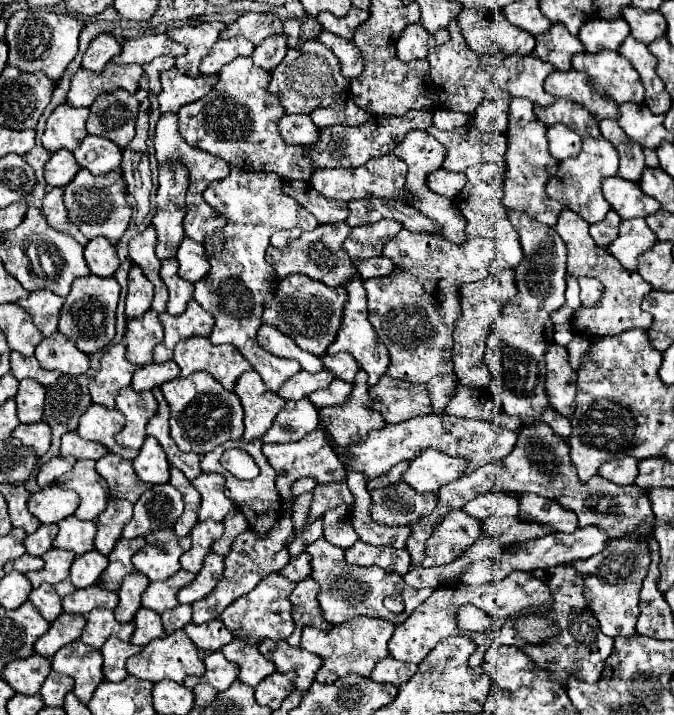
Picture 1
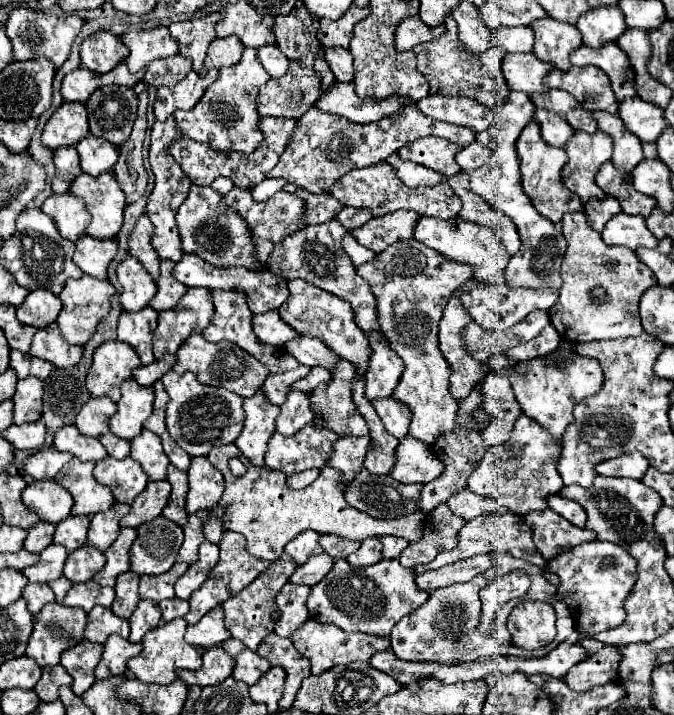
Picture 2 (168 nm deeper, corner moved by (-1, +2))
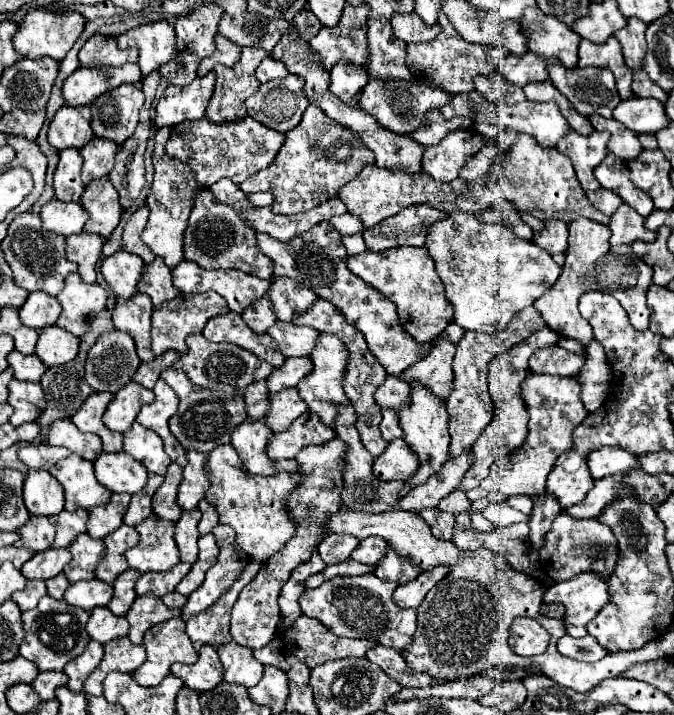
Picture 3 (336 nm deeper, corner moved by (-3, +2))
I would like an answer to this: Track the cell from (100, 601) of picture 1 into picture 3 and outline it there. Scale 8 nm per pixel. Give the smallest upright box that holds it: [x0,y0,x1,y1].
[64,578,112,612]

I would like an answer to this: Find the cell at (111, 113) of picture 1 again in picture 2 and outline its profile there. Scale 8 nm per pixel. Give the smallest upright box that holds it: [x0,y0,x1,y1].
[86,86,138,146]

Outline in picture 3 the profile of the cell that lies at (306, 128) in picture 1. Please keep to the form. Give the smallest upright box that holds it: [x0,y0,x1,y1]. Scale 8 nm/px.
[166,116,284,188]

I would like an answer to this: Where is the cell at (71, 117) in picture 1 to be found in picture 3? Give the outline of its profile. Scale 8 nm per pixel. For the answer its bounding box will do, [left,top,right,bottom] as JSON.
[48,106,94,150]

